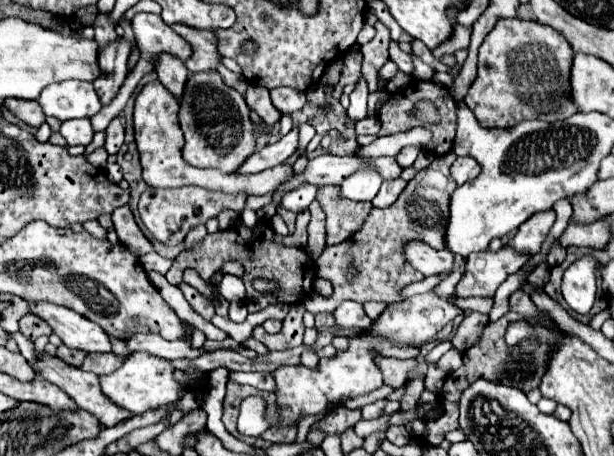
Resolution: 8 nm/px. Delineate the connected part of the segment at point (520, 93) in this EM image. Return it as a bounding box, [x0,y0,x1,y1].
[463,19,577,129]

